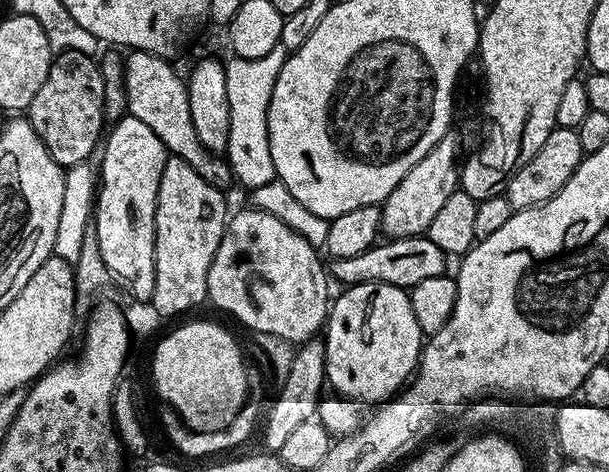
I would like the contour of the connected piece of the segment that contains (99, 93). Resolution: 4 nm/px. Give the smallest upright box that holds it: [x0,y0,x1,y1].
[25,51,105,167]

